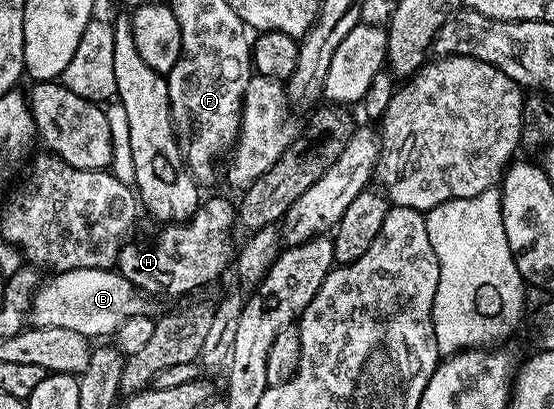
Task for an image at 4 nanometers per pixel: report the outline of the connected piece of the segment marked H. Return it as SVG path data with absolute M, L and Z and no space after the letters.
M204 199L186 222L167 222L161 226L154 218L140 219L119 250L117 271L151 298L195 292L217 279L226 268L228 271L233 260L231 227L234 229L236 224L236 205L227 200Z

